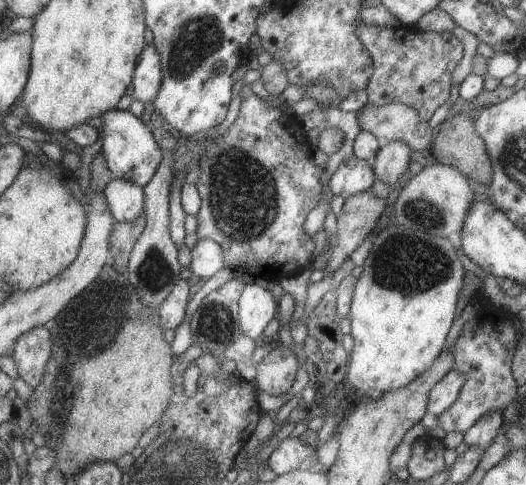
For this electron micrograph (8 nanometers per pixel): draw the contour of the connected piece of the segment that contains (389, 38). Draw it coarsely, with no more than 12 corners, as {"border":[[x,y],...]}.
{"border":[[359,22],[368,101],[428,122],[464,55],[453,32]]}

